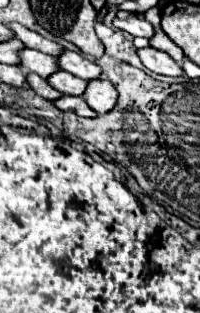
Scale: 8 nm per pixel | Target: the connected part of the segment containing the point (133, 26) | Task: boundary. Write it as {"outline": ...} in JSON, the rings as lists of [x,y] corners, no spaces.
{"outline":[[[114,18],[112,22],[114,22],[116,28],[126,30],[126,32],[132,34],[132,36],[144,36],[144,38],[150,38],[150,36],[154,34],[152,26],[150,26],[144,18],[130,18],[130,20],[118,20],[118,18]]]}

